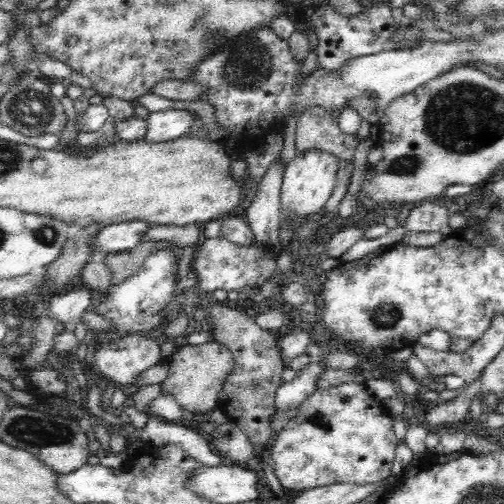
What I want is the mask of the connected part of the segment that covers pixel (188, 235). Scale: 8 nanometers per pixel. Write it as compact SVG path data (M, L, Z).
M197 223L184 226L150 225L141 236L142 241L173 242L178 248L192 247L198 242L200 228Z

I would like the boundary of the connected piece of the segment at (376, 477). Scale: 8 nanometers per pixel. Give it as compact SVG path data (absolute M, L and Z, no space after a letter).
M348 379L330 389L316 391L298 408L298 413L280 432L270 454L270 468L286 490L303 491L336 483L374 484L392 474L397 438L392 430L391 414L358 381Z

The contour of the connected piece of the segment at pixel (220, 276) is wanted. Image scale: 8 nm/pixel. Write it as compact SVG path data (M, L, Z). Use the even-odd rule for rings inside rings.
M221 236L205 239L195 258L194 267L198 275L197 287L201 292L214 292L214 290L241 290L244 286L259 288L259 286L272 274L276 258L271 254L261 256L259 250L253 245L240 246L224 239Z

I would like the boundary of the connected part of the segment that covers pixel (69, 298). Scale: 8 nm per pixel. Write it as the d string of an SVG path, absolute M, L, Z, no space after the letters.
M78 285L66 293L52 296L49 300L52 317L62 324L76 323L83 312L92 306L94 298L90 292L87 287Z

